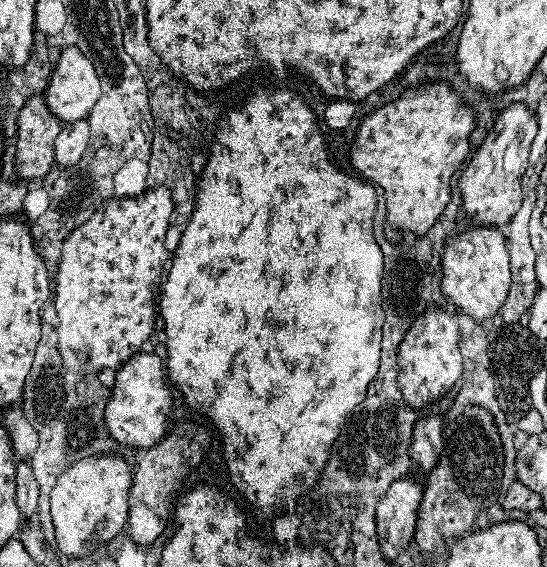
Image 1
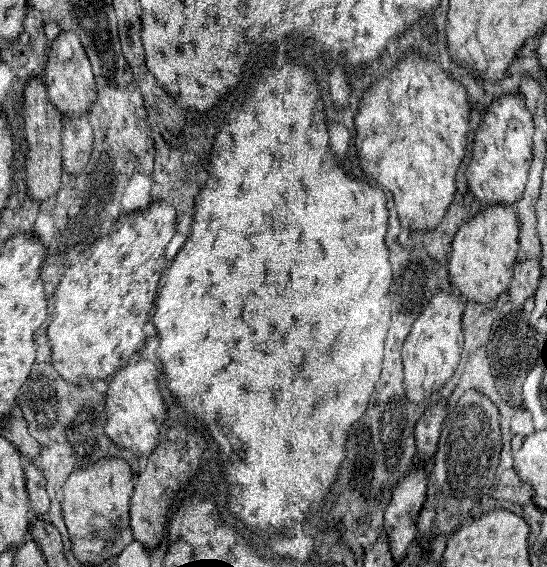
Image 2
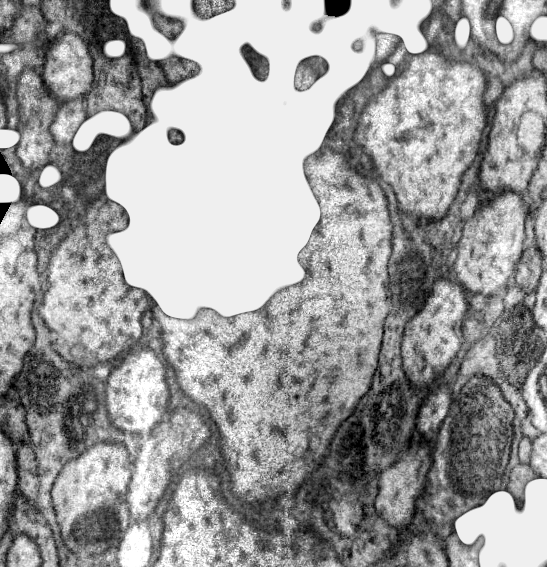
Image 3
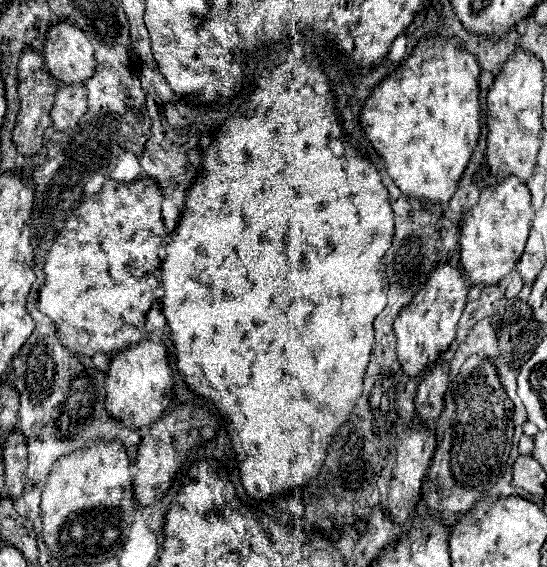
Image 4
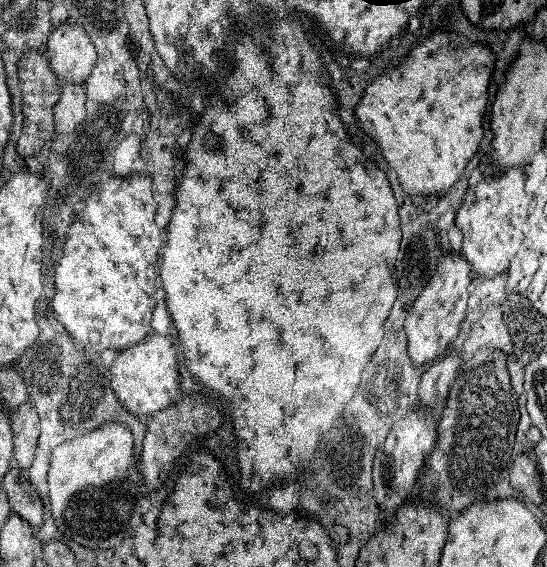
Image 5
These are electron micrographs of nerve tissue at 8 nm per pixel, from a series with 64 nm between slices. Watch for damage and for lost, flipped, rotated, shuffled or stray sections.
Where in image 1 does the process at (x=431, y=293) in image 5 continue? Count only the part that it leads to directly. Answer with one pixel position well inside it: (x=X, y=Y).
(x=430, y=358)

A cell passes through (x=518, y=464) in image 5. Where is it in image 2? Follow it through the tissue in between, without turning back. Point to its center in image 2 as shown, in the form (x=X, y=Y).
(x=511, y=488)

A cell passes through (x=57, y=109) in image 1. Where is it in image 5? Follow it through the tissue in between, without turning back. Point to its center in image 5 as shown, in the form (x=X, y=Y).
(x=71, y=53)

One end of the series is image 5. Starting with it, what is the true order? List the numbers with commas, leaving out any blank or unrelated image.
5, 4, 3, 2, 1

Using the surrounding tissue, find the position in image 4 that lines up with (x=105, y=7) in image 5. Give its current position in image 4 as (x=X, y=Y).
(x=106, y=9)

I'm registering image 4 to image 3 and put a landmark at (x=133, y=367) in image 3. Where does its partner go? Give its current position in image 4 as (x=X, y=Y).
(x=133, y=366)

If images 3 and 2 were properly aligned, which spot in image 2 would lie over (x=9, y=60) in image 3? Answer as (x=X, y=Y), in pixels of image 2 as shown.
(x=12, y=56)

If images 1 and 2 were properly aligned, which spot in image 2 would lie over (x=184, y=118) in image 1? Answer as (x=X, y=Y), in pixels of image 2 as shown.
(x=186, y=135)

